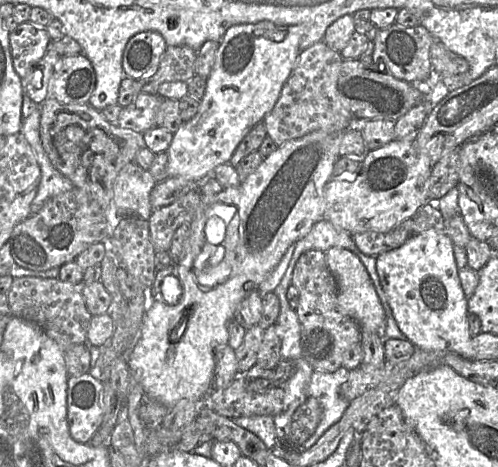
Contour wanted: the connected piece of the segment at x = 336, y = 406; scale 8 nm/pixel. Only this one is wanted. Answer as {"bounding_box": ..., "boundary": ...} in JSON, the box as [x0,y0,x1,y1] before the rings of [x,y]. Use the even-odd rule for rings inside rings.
{"bounding_box":[302,367,349,450],"boundary":[[[344,367],[334,372],[314,371],[308,386],[308,397],[317,398],[322,405],[322,417],[313,435],[302,445],[304,450],[313,446],[322,434],[340,420],[349,402],[341,395],[341,386],[348,378]]]}

